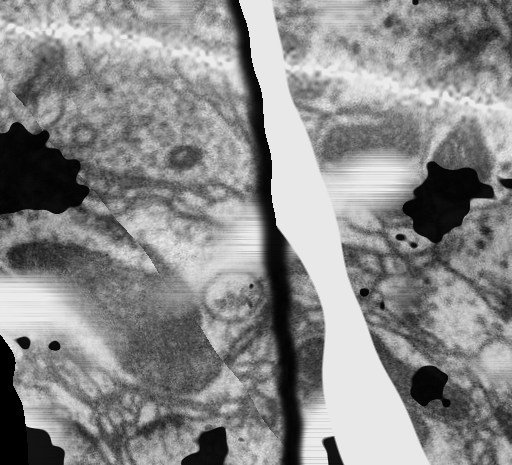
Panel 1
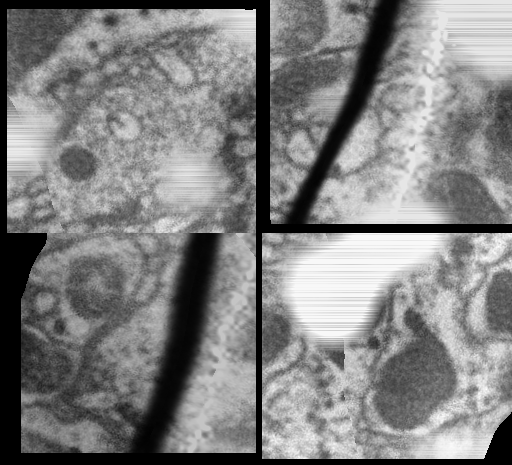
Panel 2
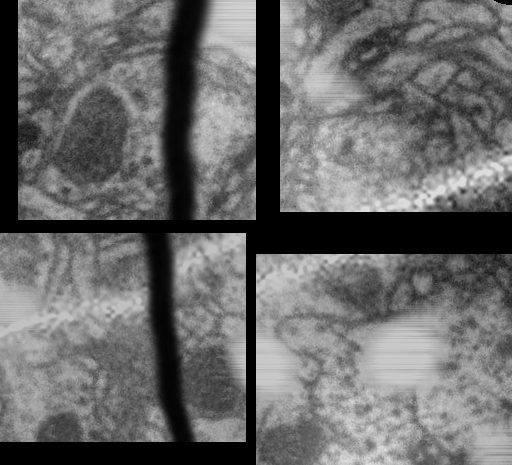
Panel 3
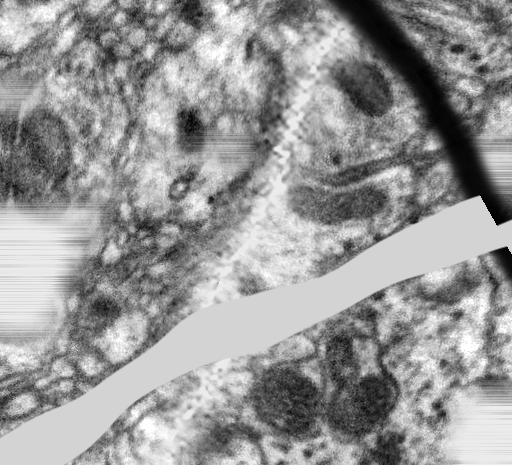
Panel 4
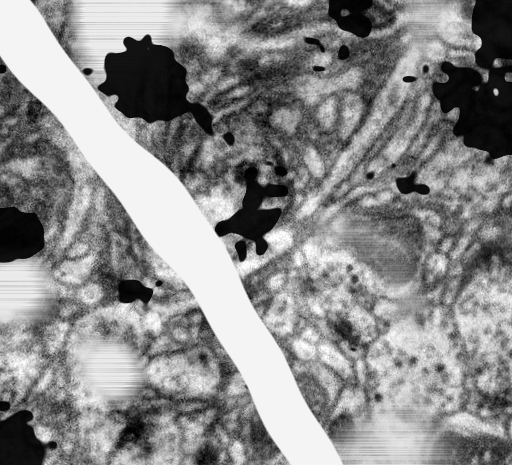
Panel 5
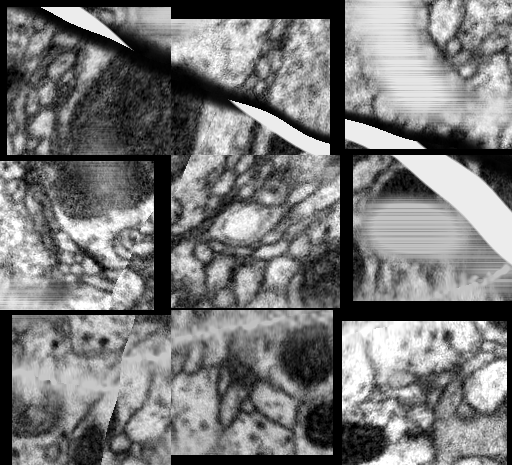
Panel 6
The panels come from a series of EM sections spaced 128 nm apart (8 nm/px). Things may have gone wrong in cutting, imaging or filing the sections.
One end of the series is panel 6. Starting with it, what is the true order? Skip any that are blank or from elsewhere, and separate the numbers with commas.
6, 2, 1, 4, 3, 5

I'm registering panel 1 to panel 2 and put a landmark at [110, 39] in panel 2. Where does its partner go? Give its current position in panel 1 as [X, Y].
[60, 218]

